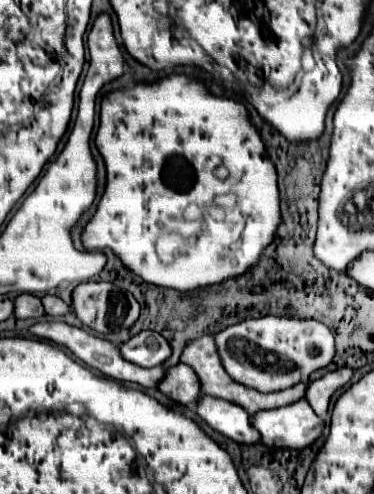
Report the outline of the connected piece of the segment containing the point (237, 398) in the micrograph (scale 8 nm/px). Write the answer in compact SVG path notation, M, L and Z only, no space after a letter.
M204 335L200 339L194 339L194 341L188 341L186 347L182 349L182 355L180 355L180 363L186 363L188 367L194 369L194 373L198 375L198 381L200 381L200 389L202 393L206 395L212 395L212 397L220 397L220 399L226 399L230 403L236 403L240 405L242 409L246 409L250 415L260 411L260 409L274 409L274 407L282 407L282 405L290 405L298 399L304 397L304 391L306 391L306 385L304 383L298 383L294 387L288 387L284 391L272 391L272 393L260 393L256 389L250 389L250 387L244 387L236 381L232 381L228 377L228 373L224 371L222 363L220 363L220 357L216 353L216 345L214 345L214 339L210 335Z

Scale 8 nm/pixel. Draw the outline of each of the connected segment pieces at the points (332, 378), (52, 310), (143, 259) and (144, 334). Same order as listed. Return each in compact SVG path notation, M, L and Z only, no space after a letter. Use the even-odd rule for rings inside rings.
M338 367L334 371L328 371L320 379L308 383L308 393L306 393L304 399L312 405L312 409L314 409L314 413L318 417L326 415L330 397L336 393L336 389L344 387L350 381L350 377L352 377L352 369L350 367Z
M42 295L40 301L42 301L44 311L48 315L54 315L56 317L56 315L64 315L68 311L68 305L60 297L56 297L56 295Z
M170 75L154 85L134 85L128 91L106 95L100 109L96 147L104 157L108 181L96 215L84 227L84 249L112 249L122 263L144 281L178 291L220 283L256 265L262 249L274 239L274 231L280 223L276 169L266 155L260 135L248 121L244 105L234 99L210 97L202 81L190 81L186 75ZM220 165L228 169L226 179L214 177L214 171ZM226 193L234 193L236 203L232 209L218 209L214 197ZM192 203L200 207L202 221L184 219L184 209ZM176 229L182 231L186 243L182 243L182 247L172 253L172 261L166 263L156 252L156 245L160 253L164 253L164 245L168 245L168 249L180 245L180 237L160 237L160 233L172 233Z
M140 331L118 349L126 361L132 361L140 367L154 367L170 357L168 341L154 331Z

